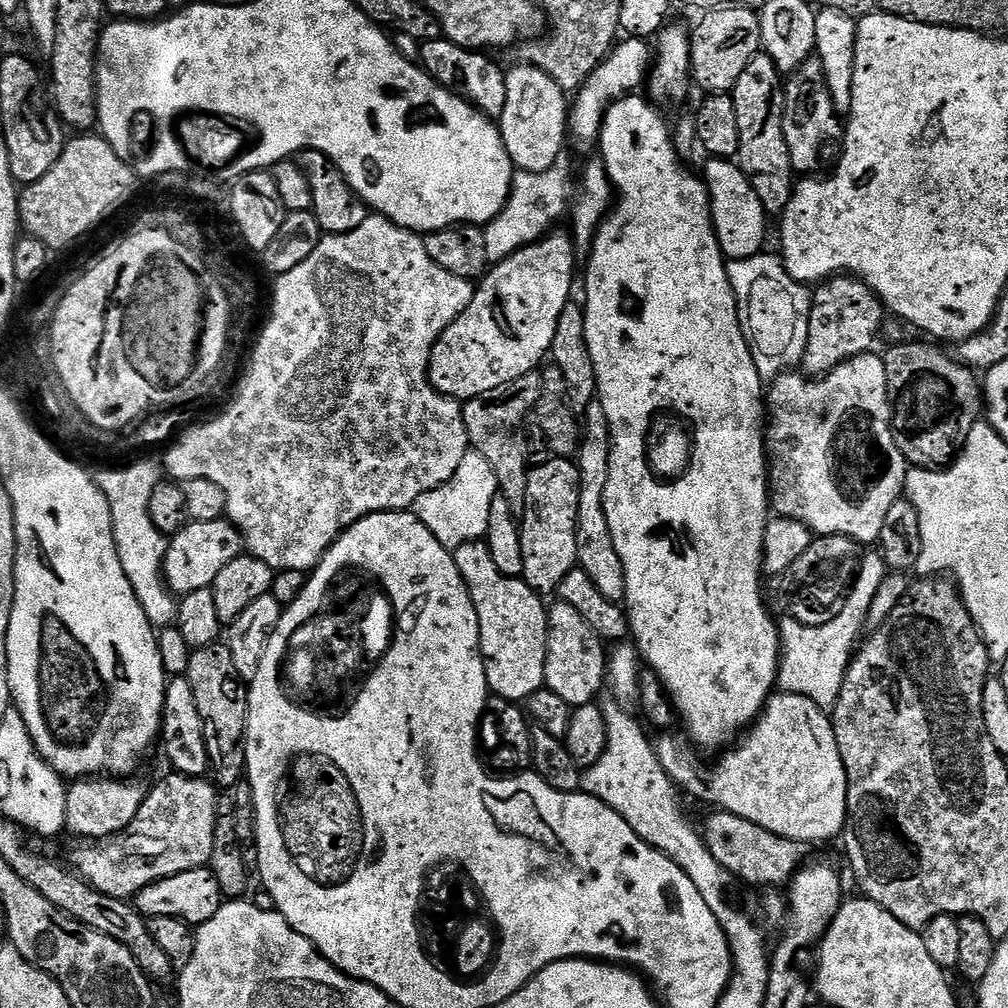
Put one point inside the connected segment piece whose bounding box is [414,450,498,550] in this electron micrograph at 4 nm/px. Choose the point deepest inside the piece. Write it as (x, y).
(457, 512)

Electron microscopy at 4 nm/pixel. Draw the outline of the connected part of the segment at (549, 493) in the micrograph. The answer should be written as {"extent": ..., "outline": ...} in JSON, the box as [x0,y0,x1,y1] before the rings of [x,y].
{"extent":[520,458,578,594],"outline":[[[548,458],[545,464],[528,474],[528,504],[524,507],[520,537],[522,538],[523,580],[541,594],[555,593],[562,578],[577,567],[576,523],[578,522],[578,468],[568,458]]]}

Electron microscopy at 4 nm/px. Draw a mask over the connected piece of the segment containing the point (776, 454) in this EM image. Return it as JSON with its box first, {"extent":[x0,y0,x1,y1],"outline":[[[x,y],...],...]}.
{"extent":[766,354,909,545],"outline":[[[876,354],[855,356],[842,366],[819,378],[809,378],[796,370],[789,370],[771,381],[766,392],[766,455],[768,457],[768,487],[770,489],[770,508],[776,516],[785,516],[791,520],[802,522],[817,537],[849,536],[857,545],[875,545],[882,534],[882,522],[886,522],[886,513],[890,506],[901,499],[904,483],[908,477],[909,463],[902,450],[898,450],[896,439],[892,433],[892,403],[888,400],[888,383],[886,382],[886,366],[883,359]]]}

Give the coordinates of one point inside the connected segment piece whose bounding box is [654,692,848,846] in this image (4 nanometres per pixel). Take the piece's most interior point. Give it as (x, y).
(790, 779)

